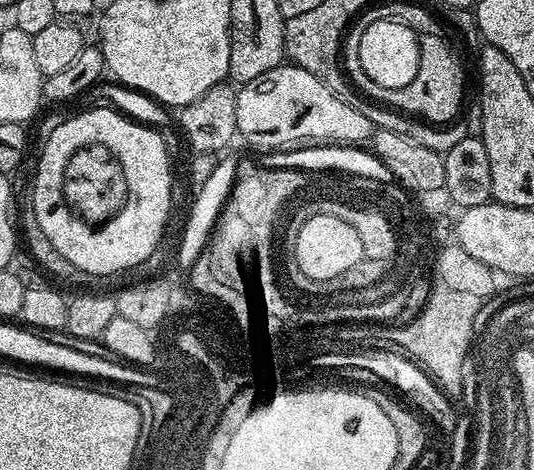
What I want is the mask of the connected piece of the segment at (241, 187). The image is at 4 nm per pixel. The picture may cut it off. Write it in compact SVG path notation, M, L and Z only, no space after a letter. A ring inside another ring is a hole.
M239 159L238 169L236 170L234 186L222 212L215 222L213 232L218 236L216 242L216 258L212 260L212 270L226 270L220 264L226 260L232 268L234 260L238 260L238 248L246 246L248 250L248 240L256 240L256 244L262 242L271 243L271 220L274 212L277 212L278 206L289 196L294 188L302 184L302 171L296 169L266 169L259 162L254 160ZM254 236L254 238L250 238ZM216 264L216 268L214 268Z

